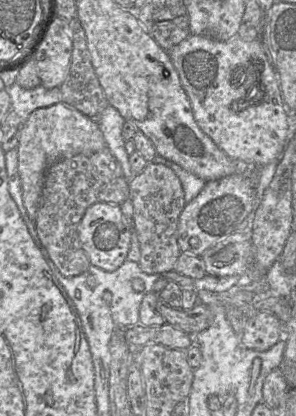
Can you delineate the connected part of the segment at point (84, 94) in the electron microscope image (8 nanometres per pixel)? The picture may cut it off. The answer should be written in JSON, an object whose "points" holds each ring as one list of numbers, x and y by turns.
{"points":[[76,16,69,23,72,36,72,55,68,75,60,86,61,103,71,106,87,117,97,118,98,115,108,106,108,101,92,65,85,31,78,17]]}

